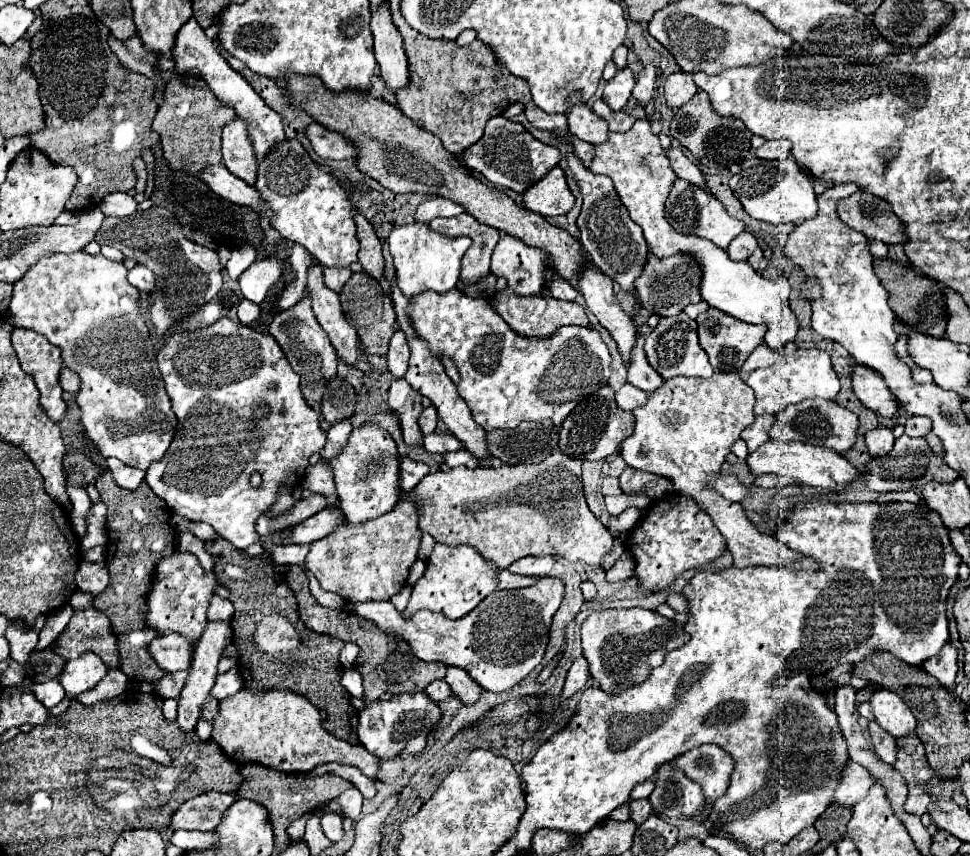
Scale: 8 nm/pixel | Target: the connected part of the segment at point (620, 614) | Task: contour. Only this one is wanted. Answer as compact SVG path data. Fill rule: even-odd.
M611 608L589 614L581 626L583 652L591 668L591 676L607 694L621 694L629 686L645 682L655 666L661 666L665 654L685 644L683 626L645 608ZM667 626L667 630L665 630ZM651 654L651 664L649 664Z

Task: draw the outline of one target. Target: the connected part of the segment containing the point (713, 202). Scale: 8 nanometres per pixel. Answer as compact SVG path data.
M675 178L673 186L671 186L671 192L669 192L669 198L665 202L665 218L669 220L669 224L681 232L681 234L693 234L693 236L701 236L701 238L707 238L711 240L715 246L719 248L727 248L729 242L743 232L745 224L741 220L735 220L727 214L725 206L715 198L711 196L707 190L699 188L699 186L693 186L681 178Z

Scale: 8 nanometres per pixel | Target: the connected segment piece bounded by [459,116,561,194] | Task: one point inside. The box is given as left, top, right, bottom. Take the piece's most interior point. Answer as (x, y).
(507, 155)

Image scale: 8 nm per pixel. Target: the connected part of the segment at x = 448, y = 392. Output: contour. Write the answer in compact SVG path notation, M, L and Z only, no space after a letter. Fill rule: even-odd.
M397 278L391 282L391 300L393 300L395 314L397 314L397 320L399 320L399 324L401 324L401 330L405 332L407 342L409 342L409 346L411 346L411 360L409 360L409 370L407 370L407 374L405 374L405 380L407 380L417 392L421 392L423 396L427 396L427 398L431 400L431 404L437 408L439 416L443 418L445 426L451 430L451 434L453 434L459 442L463 442L465 450L469 450L475 458L479 458L479 460L483 462L481 466L489 466L487 462L491 462L493 456L489 454L489 448L487 448L487 442L485 442L485 430L473 420L473 416L471 416L471 412L469 412L465 400L457 394L457 386L455 386L455 384L451 382L451 378L445 374L441 360L437 360L437 358L433 358L433 354L429 354L429 346L425 346L425 340L421 340L421 338L417 336L417 332L413 330L413 326L409 326L409 312L407 312L407 308L409 308L411 298L407 298L407 296L401 294L401 290L399 290L399 286L397 286Z

